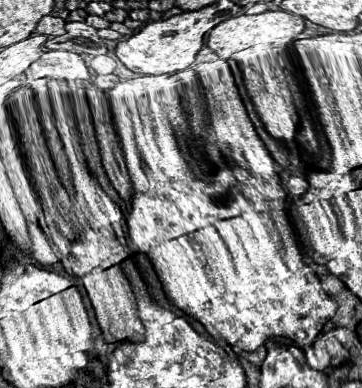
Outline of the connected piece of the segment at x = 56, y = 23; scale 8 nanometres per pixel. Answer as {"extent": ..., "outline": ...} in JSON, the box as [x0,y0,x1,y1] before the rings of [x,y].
{"extent":[36,16,64,36],"outline":[[[44,16],[40,22],[38,22],[38,28],[36,28],[38,34],[46,34],[46,36],[58,36],[58,34],[64,34],[64,20],[62,18],[56,18],[56,16]]]}

